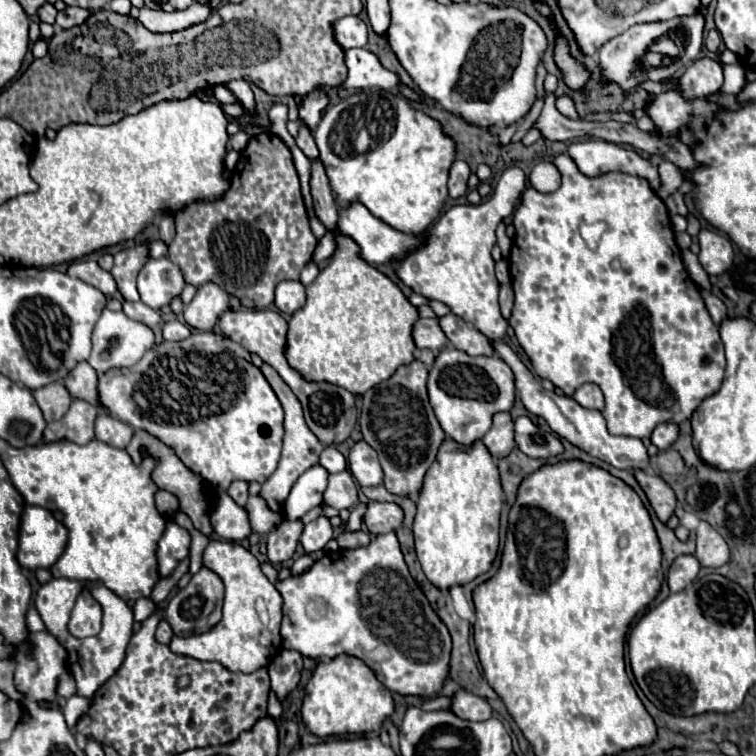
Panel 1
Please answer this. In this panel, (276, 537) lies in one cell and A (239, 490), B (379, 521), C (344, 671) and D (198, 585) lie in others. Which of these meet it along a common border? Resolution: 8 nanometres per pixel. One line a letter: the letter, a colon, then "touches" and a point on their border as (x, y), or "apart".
A: apart
B: apart
C: apart
D: apart

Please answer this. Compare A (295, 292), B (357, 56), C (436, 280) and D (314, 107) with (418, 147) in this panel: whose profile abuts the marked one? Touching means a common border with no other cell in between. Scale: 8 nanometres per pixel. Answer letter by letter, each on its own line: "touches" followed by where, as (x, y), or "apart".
A: apart
B: touches (383, 89)
C: touches (432, 223)
D: touches (319, 122)

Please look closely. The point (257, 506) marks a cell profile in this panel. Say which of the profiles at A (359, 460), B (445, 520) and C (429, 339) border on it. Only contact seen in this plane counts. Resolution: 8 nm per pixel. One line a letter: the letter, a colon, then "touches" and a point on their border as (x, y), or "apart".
A: apart
B: apart
C: apart

